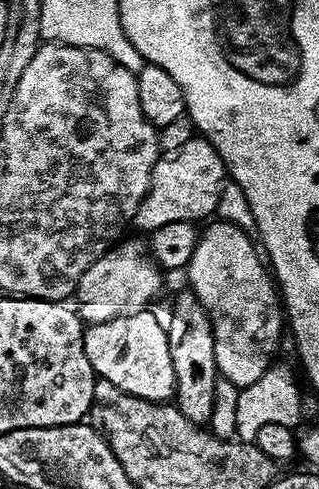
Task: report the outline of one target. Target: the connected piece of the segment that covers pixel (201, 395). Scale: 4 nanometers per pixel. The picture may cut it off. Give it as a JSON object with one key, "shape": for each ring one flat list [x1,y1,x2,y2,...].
{"shape":[[183,290,172,300,172,323,166,327,168,354,172,354,174,370,174,395,176,407,193,423,209,425,213,410,213,391,220,378,216,366,216,342,214,327,208,318,208,310,196,298,196,294]]}

